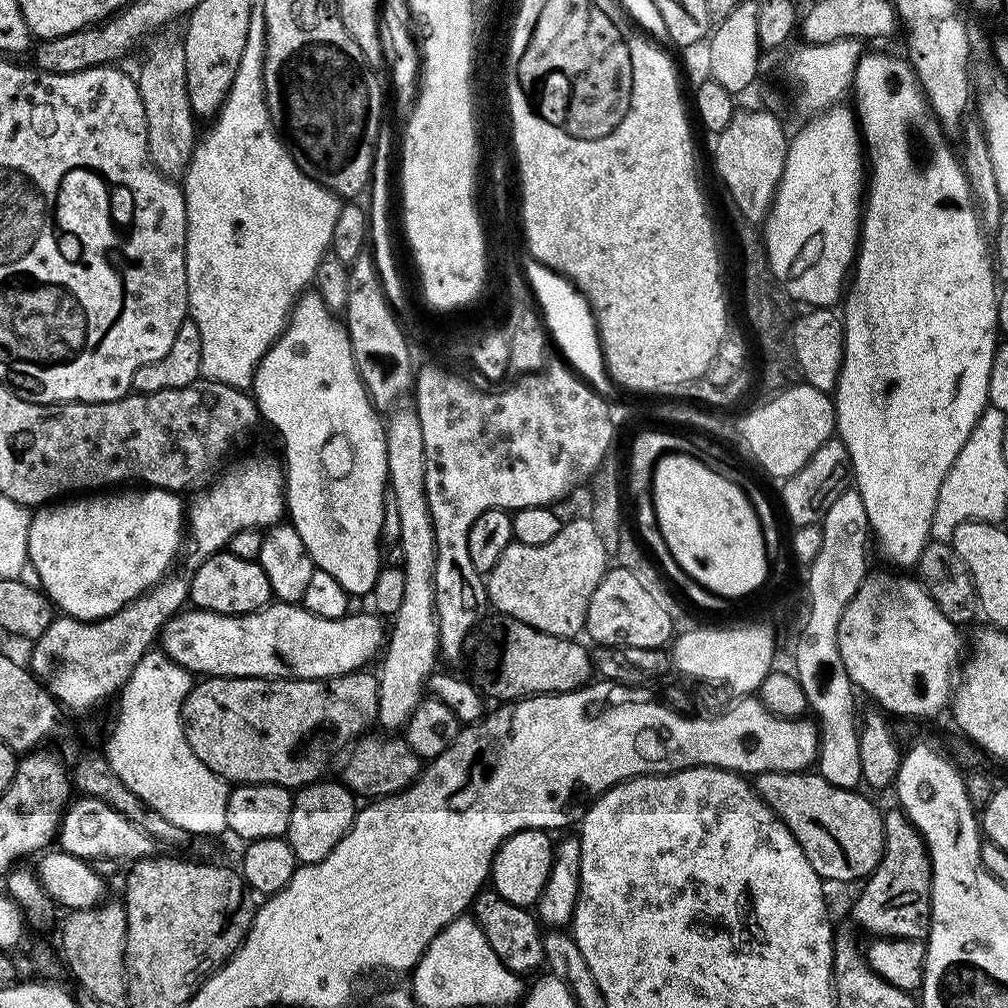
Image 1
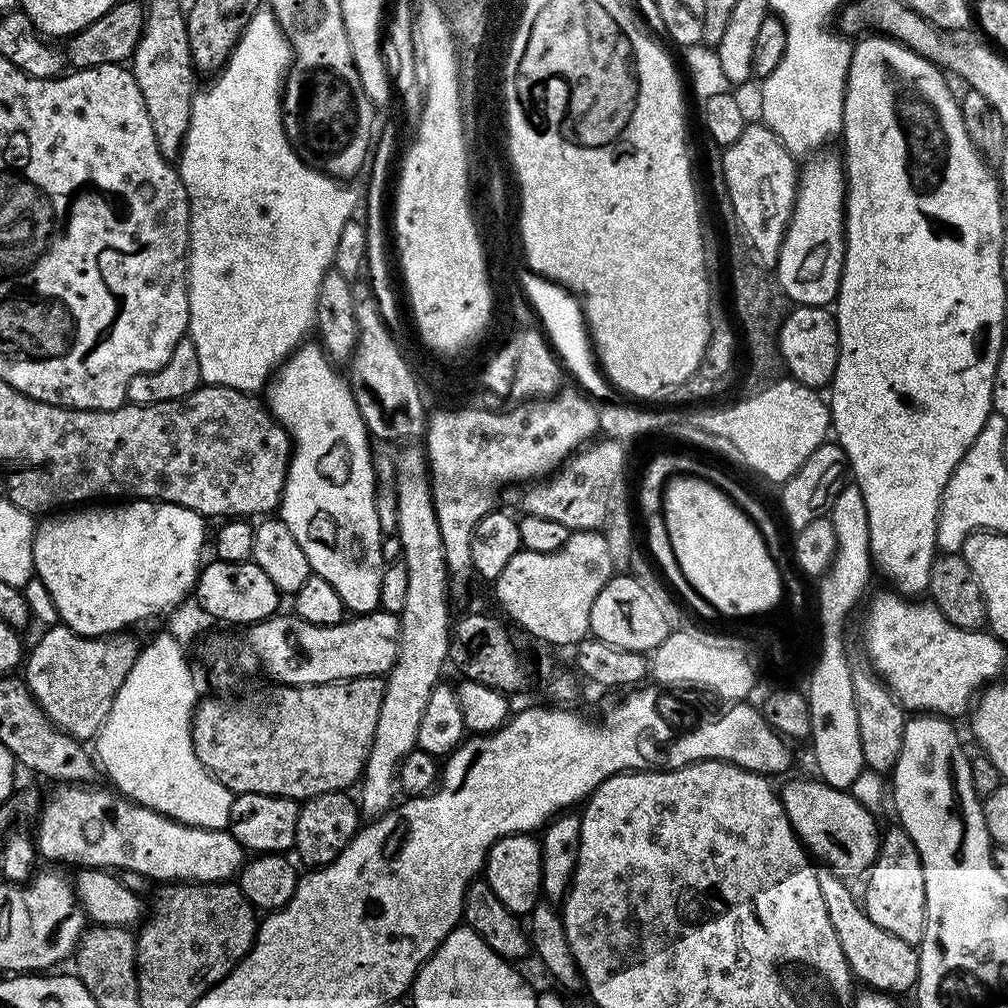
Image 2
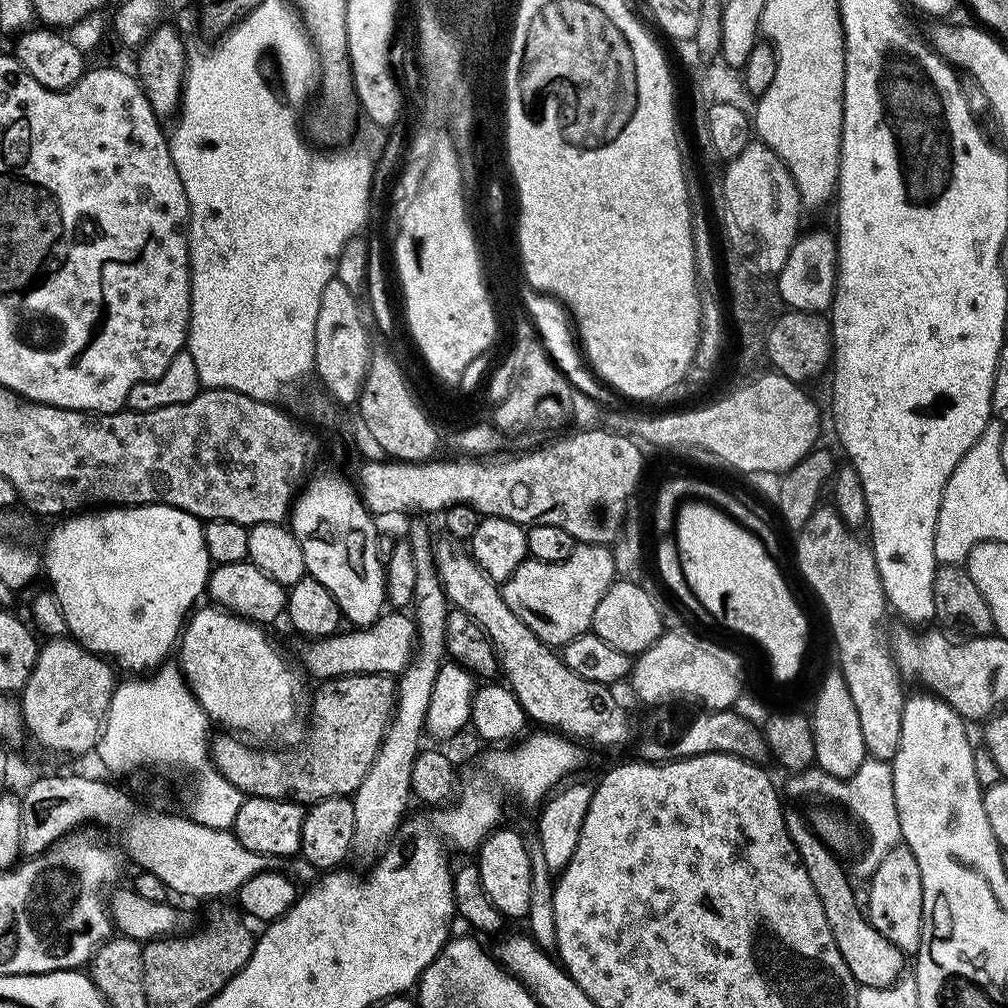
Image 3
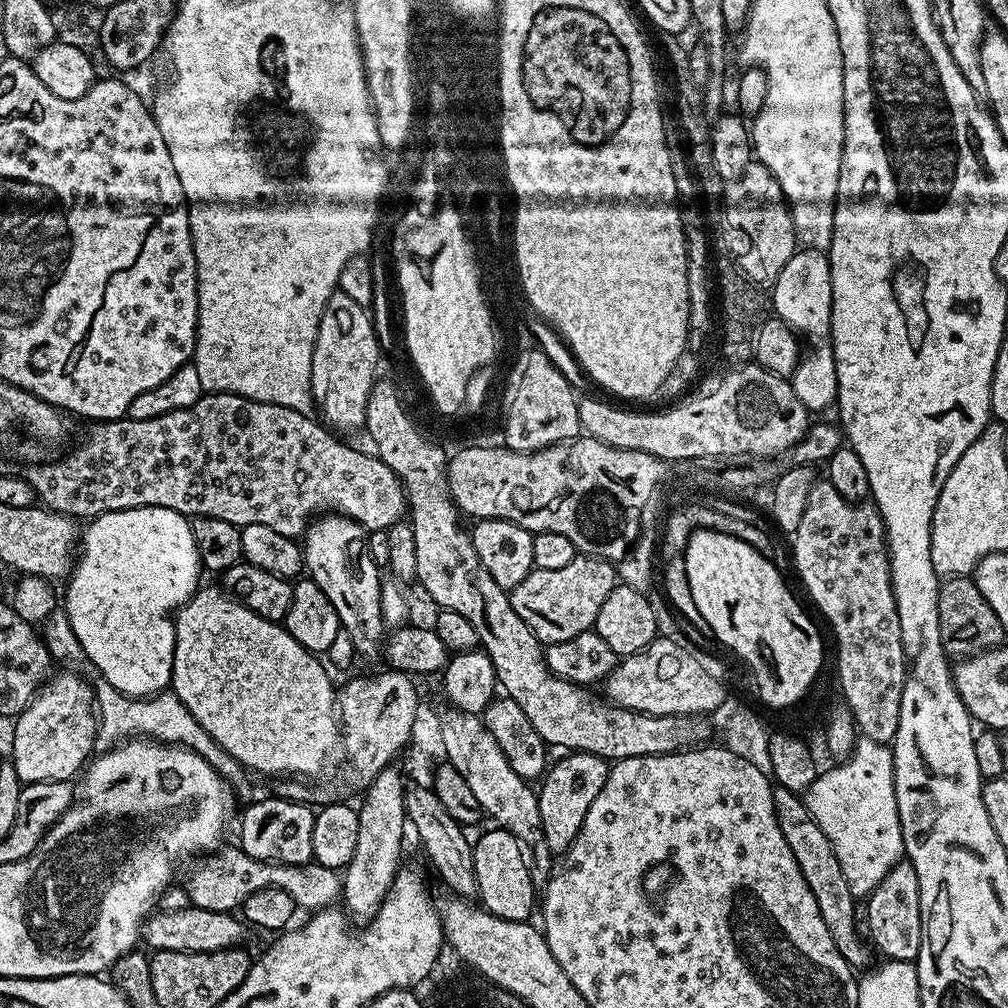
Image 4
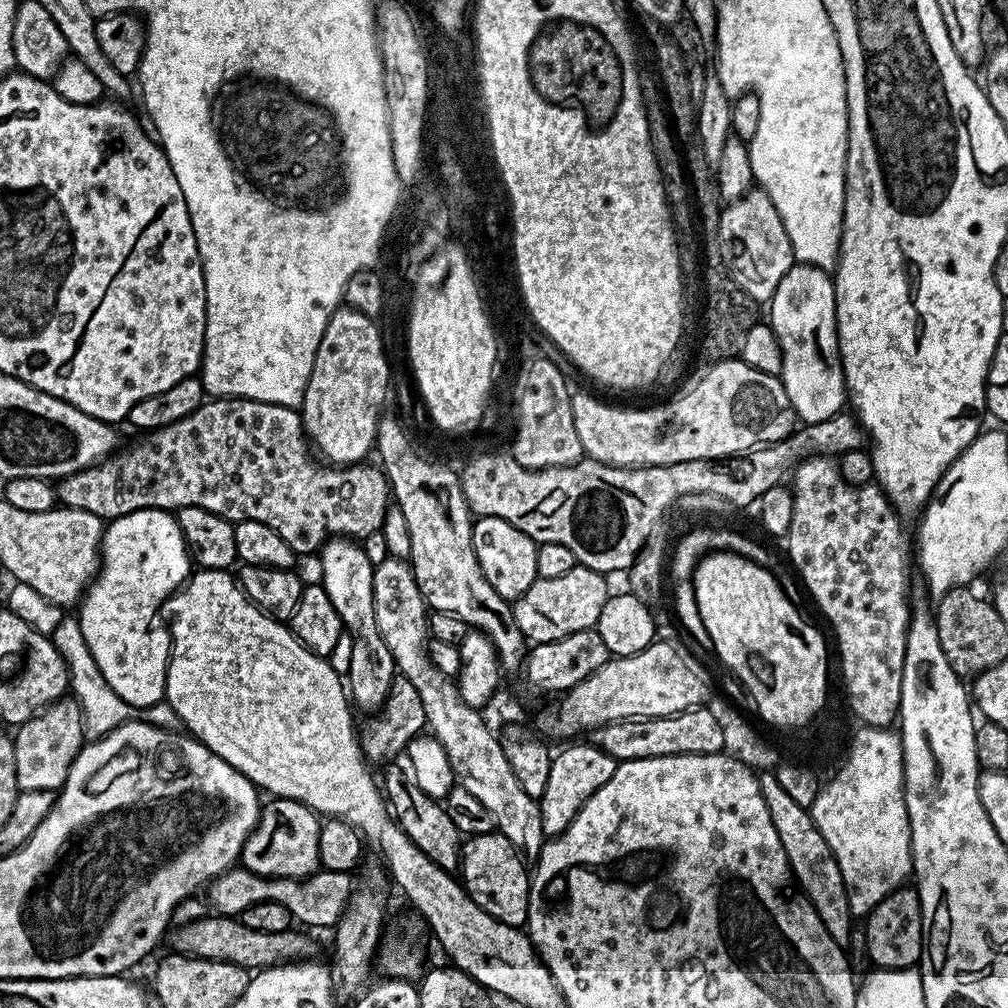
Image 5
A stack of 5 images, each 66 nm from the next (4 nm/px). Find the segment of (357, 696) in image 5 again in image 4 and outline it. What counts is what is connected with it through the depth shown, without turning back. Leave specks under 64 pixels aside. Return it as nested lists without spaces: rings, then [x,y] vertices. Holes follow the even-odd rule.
[[[324,514],[308,525],[308,531],[302,537],[302,551],[307,575],[322,586],[322,594],[334,602],[340,627],[348,632],[355,655],[360,660],[376,660],[379,656],[381,659],[382,641],[386,636],[384,615],[380,609],[382,572],[374,558],[370,558],[368,532],[348,516]]]

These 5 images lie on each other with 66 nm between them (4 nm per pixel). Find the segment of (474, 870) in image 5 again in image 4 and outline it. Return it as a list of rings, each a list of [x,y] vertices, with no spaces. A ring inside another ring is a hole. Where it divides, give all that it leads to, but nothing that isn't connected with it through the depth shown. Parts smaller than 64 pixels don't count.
[[[492,826],[489,832],[481,834],[480,841],[475,841],[472,853],[476,891],[484,909],[503,920],[528,920],[532,907],[535,904],[537,907],[538,890],[532,885],[530,870],[522,859],[518,838],[514,838],[514,834],[510,834],[505,828]]]

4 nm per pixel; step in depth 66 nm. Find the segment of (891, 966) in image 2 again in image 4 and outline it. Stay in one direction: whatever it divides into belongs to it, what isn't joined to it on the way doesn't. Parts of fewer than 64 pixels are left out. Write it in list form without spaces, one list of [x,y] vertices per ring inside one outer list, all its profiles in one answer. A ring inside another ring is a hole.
[[[776,786],[773,787],[772,797],[778,830],[782,830],[782,838],[786,838],[786,843],[790,845],[790,851],[798,861],[798,870],[802,870],[802,878],[806,878],[810,894],[814,894],[814,902],[818,902],[818,914],[822,914],[822,922],[826,922],[826,930],[830,930],[830,938],[834,938],[838,954],[842,954],[842,958],[846,958],[853,969],[867,969],[873,963],[873,953],[865,937],[856,933],[857,901],[850,894],[850,886],[846,886],[846,878],[842,874],[842,866],[838,866],[838,854],[834,854],[834,846],[830,846],[830,838],[826,838],[826,834],[822,834],[822,826],[810,818],[810,810],[806,810],[803,799],[797,793]]]

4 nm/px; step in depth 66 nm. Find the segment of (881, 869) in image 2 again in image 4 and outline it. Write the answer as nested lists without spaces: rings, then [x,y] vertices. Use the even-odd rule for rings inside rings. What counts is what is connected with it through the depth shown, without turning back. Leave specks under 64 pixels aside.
[[[907,862],[895,864],[878,882],[872,895],[867,897],[868,904],[868,932],[872,935],[871,943],[876,943],[875,951],[881,952],[881,957],[890,960],[915,961],[922,946],[922,910],[920,909],[920,887],[918,886],[918,874],[914,866]]]

